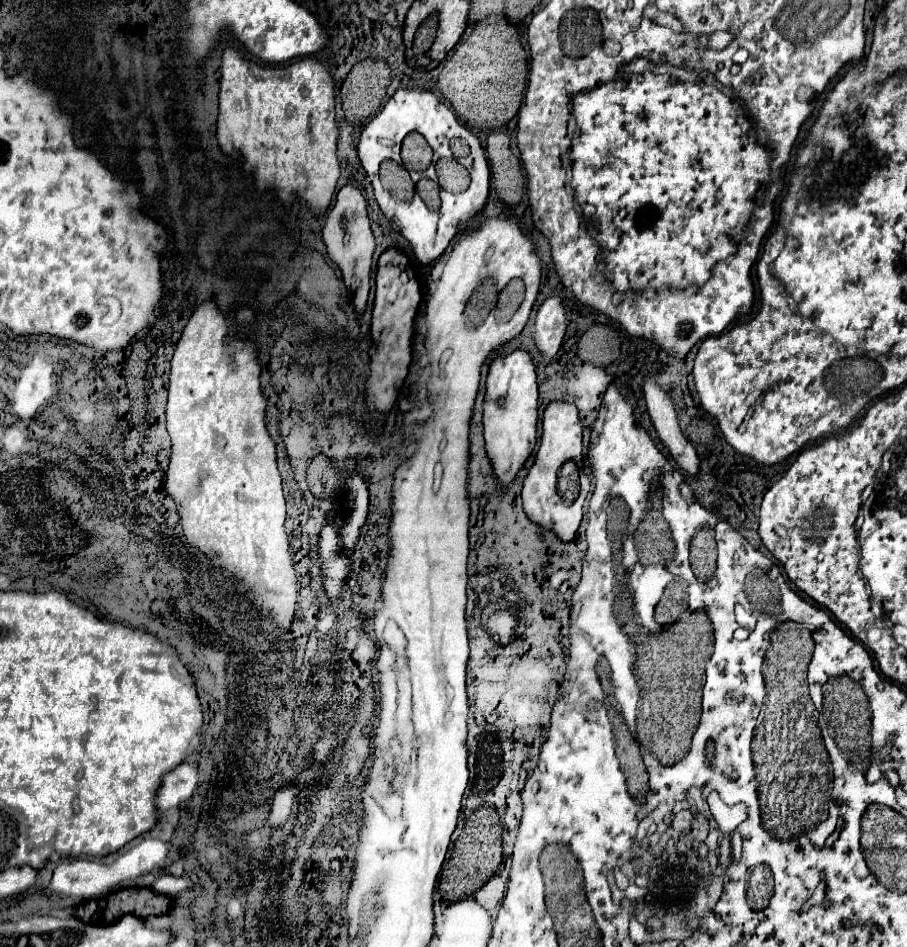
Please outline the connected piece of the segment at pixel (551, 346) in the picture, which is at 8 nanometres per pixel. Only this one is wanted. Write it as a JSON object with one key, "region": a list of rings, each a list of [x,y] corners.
{"region":[[[557,294],[549,296],[535,318],[535,344],[547,356],[553,358],[561,348],[567,322],[565,322],[565,306]]]}

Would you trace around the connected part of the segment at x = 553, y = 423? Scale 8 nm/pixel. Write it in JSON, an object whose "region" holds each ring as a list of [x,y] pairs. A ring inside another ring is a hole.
{"region":[[[553,400],[545,412],[543,412],[543,432],[541,432],[541,444],[535,456],[533,466],[527,472],[527,478],[523,482],[523,508],[529,520],[535,524],[553,530],[563,542],[569,542],[575,538],[575,532],[581,524],[581,504],[571,504],[565,506],[557,492],[557,472],[567,460],[581,460],[583,458],[583,426],[579,420],[577,406],[571,402],[559,402]]]}

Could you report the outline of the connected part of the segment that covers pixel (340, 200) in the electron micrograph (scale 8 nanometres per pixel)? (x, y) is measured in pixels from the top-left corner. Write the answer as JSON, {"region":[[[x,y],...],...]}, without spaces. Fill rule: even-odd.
{"region":[[[345,184],[337,196],[335,206],[325,214],[323,218],[323,242],[327,246],[329,258],[341,268],[345,286],[353,292],[353,300],[357,304],[357,310],[363,312],[369,296],[369,278],[371,278],[371,258],[375,250],[375,240],[367,216],[367,202],[361,194],[361,190],[353,184]]]}

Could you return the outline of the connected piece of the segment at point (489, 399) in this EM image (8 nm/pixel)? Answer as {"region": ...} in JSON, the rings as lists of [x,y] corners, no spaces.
{"region":[[[517,348],[507,356],[497,356],[487,374],[485,384],[485,402],[483,402],[483,426],[485,426],[485,444],[491,464],[495,468],[501,484],[509,484],[519,468],[529,458],[537,442],[537,372],[535,362],[529,352]]]}

